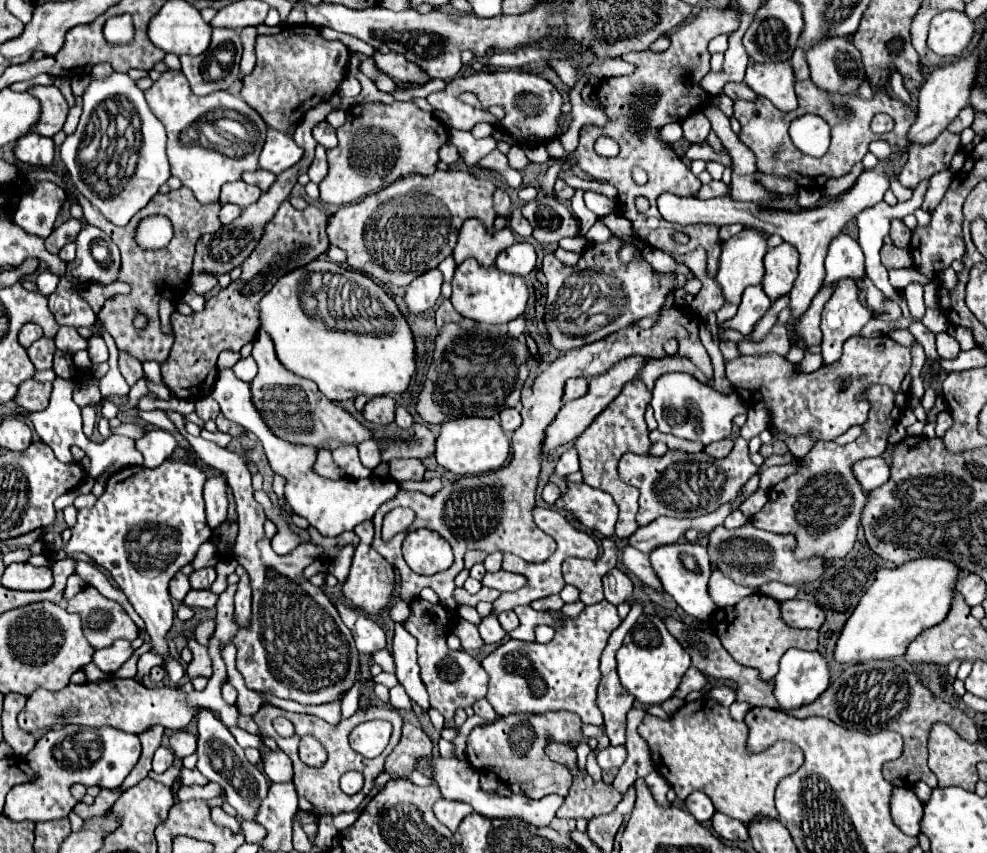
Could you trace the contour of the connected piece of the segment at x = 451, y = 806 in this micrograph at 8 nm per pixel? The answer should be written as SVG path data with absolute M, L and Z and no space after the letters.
M438 800L434 804L434 814L436 818L450 830L456 832L458 824L464 820L464 816L468 816L472 812L470 804L464 802L450 802L450 800Z

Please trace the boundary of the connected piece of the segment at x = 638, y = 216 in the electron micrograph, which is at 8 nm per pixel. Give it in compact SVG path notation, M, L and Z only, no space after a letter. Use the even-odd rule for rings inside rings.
M702 8L698 16L694 16L690 22L678 26L672 30L672 46L664 52L632 52L622 56L624 60L630 60L636 64L636 70L628 76L618 78L606 78L600 80L594 88L594 96L602 106L602 112L608 116L608 124L604 128L598 126L584 126L580 130L580 146L572 154L572 158L578 158L578 166L594 176L596 180L610 182L618 190L618 204L624 214L634 226L634 232L642 236L650 246L668 252L668 254L686 254L694 250L696 246L704 246L708 252L708 272L714 276L720 266L720 246L722 240L718 236L718 226L712 224L700 224L700 226L676 226L656 212L654 200L662 192L672 192L678 196L692 196L700 188L700 180L686 168L686 164L680 160L680 156L672 150L668 142L660 138L660 128L670 122L682 122L692 112L698 112L710 104L710 94L700 86L702 78L710 72L710 52L708 42L720 34L730 36L740 26L740 12L734 12L734 8ZM606 134L620 144L620 154L616 158L604 158L594 152L594 140ZM634 166L640 166L648 172L648 184L638 186L630 170ZM646 196L650 200L650 208L646 212L636 210L636 198ZM684 232L690 240L688 244L674 242L674 234Z

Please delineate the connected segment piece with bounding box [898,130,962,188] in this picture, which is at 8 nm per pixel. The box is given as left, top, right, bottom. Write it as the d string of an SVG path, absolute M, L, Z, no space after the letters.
M944 130L932 144L910 146L908 162L898 176L900 184L906 188L916 188L920 180L950 168L950 160L960 148L960 134L952 134L948 130Z

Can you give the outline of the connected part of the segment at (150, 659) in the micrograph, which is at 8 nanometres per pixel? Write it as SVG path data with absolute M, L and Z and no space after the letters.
M146 652L146 654L142 654L140 660L138 660L138 674L136 674L136 678L138 678L138 676L146 676L146 674L150 672L150 668L160 666L162 660L164 660L164 658L162 658L160 654L154 654L154 652Z

